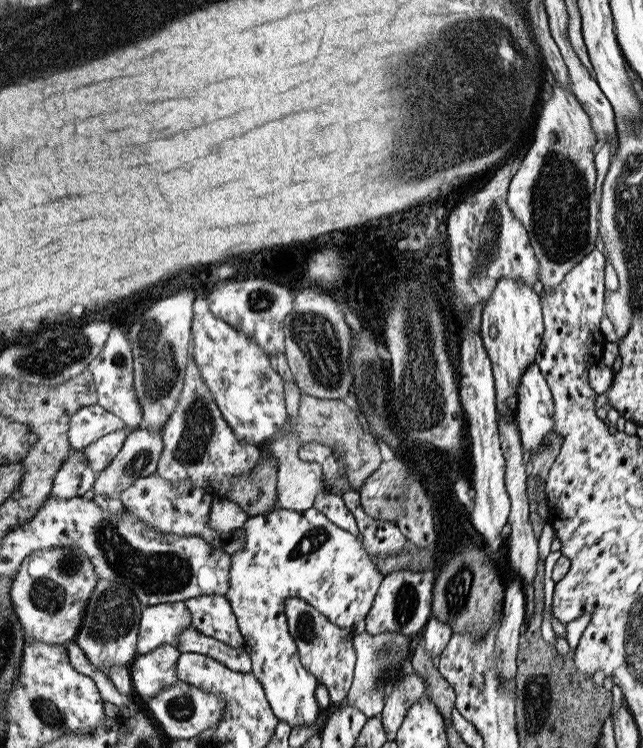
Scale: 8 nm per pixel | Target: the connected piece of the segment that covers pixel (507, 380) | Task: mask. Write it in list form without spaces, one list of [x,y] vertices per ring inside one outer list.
[[[501,278],[489,300],[485,302],[481,314],[481,342],[493,364],[493,380],[495,380],[495,408],[499,416],[507,416],[517,410],[519,384],[525,370],[535,362],[543,346],[545,322],[543,322],[543,304],[541,296],[533,292],[533,286],[523,280]]]

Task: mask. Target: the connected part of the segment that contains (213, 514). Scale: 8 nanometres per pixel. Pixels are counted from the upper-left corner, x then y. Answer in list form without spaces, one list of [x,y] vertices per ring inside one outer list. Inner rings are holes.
[[[213,500],[211,512],[209,512],[209,528],[215,534],[231,538],[231,532],[241,530],[243,524],[249,520],[249,516],[233,502],[227,500]]]

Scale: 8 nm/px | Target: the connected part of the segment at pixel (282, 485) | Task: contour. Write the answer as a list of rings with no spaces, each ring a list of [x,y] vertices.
[[[289,434],[273,444],[273,456],[279,460],[279,506],[281,510],[305,512],[313,506],[317,492],[321,490],[321,464],[305,462],[297,456],[299,440]]]

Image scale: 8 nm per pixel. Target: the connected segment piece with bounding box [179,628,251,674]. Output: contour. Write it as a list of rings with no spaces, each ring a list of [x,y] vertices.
[[[193,628],[185,630],[181,636],[179,636],[179,650],[183,654],[189,654],[189,652],[195,652],[195,654],[205,654],[213,660],[217,660],[219,664],[223,664],[225,668],[233,670],[233,672],[241,672],[241,674],[247,674],[251,672],[251,652],[249,648],[245,646],[239,646],[239,648],[233,648],[221,640],[215,640],[215,638],[209,638]]]

